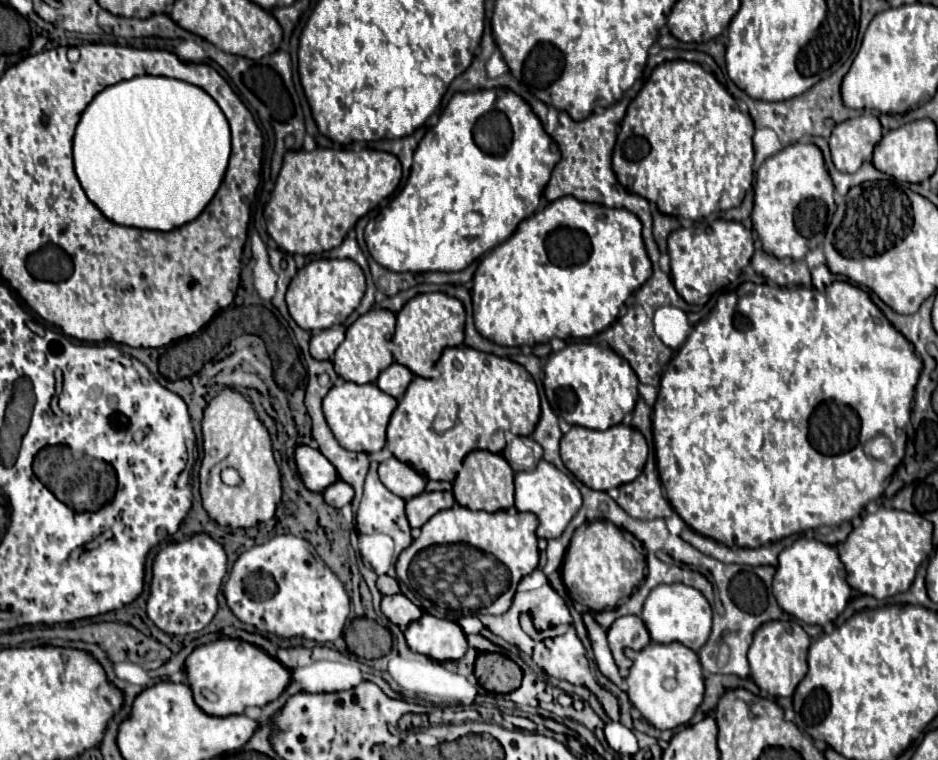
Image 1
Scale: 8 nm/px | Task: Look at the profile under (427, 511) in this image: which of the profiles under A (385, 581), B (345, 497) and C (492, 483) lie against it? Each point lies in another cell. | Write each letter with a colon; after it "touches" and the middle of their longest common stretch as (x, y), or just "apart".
A: apart
B: apart
C: touches (453, 496)

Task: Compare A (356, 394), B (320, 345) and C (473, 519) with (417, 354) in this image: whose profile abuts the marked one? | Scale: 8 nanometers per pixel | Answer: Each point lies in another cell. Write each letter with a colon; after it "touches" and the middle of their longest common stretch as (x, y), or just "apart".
A: apart
B: apart
C: apart

